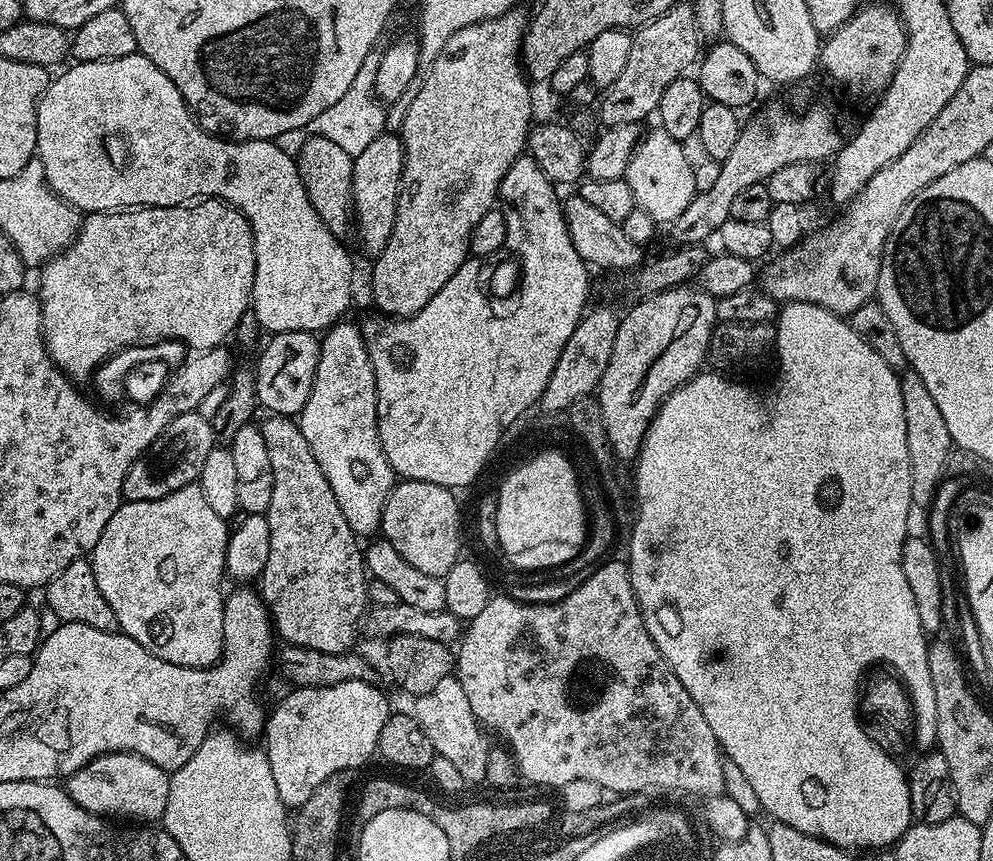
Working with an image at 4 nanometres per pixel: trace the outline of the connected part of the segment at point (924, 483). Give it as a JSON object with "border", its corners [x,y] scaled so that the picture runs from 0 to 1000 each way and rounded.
{"border":[[[914,430],[906,437],[908,453],[908,476],[912,476],[912,518],[916,523],[916,551],[918,552],[918,584],[923,591],[934,591],[943,580],[943,568],[952,556],[951,542],[955,539],[955,528],[961,525],[957,499],[949,487],[949,476],[941,467],[937,453],[928,448],[928,439]]]}

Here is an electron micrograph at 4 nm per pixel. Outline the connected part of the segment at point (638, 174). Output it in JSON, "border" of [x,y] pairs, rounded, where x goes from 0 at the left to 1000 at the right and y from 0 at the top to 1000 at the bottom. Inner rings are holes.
{"border":[[[664,152],[657,153],[648,159],[640,170],[640,177],[634,184],[630,208],[634,221],[638,221],[640,239],[651,244],[655,253],[663,258],[675,258],[695,239],[695,235],[700,230],[702,221],[700,218],[700,202],[698,200],[698,187],[693,187],[693,181],[689,178],[690,168],[678,159],[666,156]]]}

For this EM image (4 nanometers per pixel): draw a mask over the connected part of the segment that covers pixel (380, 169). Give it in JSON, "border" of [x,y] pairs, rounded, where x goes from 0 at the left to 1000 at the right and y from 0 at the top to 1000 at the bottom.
{"border":[[[399,156],[379,159],[369,174],[361,179],[354,188],[354,240],[358,264],[363,264],[363,283],[375,300],[393,281],[399,240],[403,224],[403,208],[407,196],[407,165]]]}

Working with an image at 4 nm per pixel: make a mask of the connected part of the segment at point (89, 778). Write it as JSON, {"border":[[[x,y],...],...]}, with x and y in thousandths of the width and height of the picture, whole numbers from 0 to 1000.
{"border":[[[112,873],[106,878],[95,880],[83,894],[79,894],[73,901],[67,902],[66,919],[70,928],[79,931],[81,938],[92,943],[94,948],[117,950],[122,948],[125,955],[161,955],[165,951],[167,941],[167,927],[171,922],[170,898],[164,897],[155,885],[143,880],[134,873]]]}

